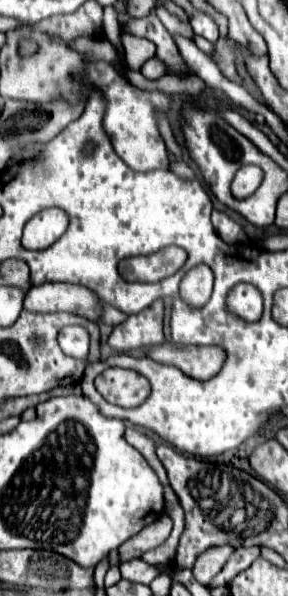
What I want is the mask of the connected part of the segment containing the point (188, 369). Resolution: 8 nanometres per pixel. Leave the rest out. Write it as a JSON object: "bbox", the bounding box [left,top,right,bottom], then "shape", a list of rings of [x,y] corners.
{"bbox":[147,342,225,380],"shape":[[[169,342],[149,348],[147,356],[157,362],[173,364],[187,376],[195,380],[209,380],[213,378],[225,360],[225,352],[219,346],[201,346],[201,348],[175,348]]]}

